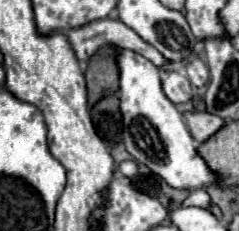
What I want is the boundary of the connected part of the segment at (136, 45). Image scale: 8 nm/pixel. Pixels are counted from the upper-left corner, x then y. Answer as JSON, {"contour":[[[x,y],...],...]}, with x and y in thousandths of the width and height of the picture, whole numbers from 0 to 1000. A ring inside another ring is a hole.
{"contour":[[[469,78],[393,87],[393,95],[368,95],[360,113],[285,130],[276,156],[293,165],[293,190],[301,190],[326,260],[368,260],[427,190],[469,182],[502,208],[544,208],[544,216],[594,234],[661,294],[678,294],[686,277],[711,277],[711,268],[695,268],[695,251],[678,251],[678,234],[644,199],[603,182],[561,130],[519,113],[502,87],[469,87]]]}

